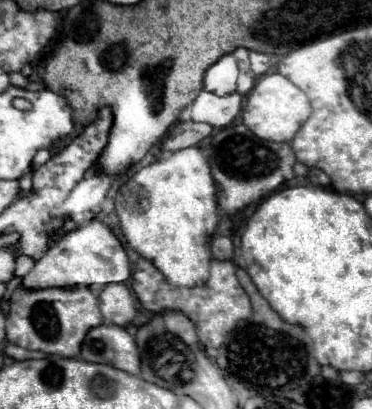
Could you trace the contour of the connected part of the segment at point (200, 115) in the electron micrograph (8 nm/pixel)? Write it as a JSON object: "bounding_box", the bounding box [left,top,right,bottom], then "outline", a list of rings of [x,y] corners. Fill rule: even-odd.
{"bounding_box":[190,90,242,126],"outline":[[[198,90],[198,98],[190,106],[190,118],[194,122],[206,122],[210,126],[228,126],[242,108],[242,96],[238,92],[228,96],[216,96],[206,90]]]}

